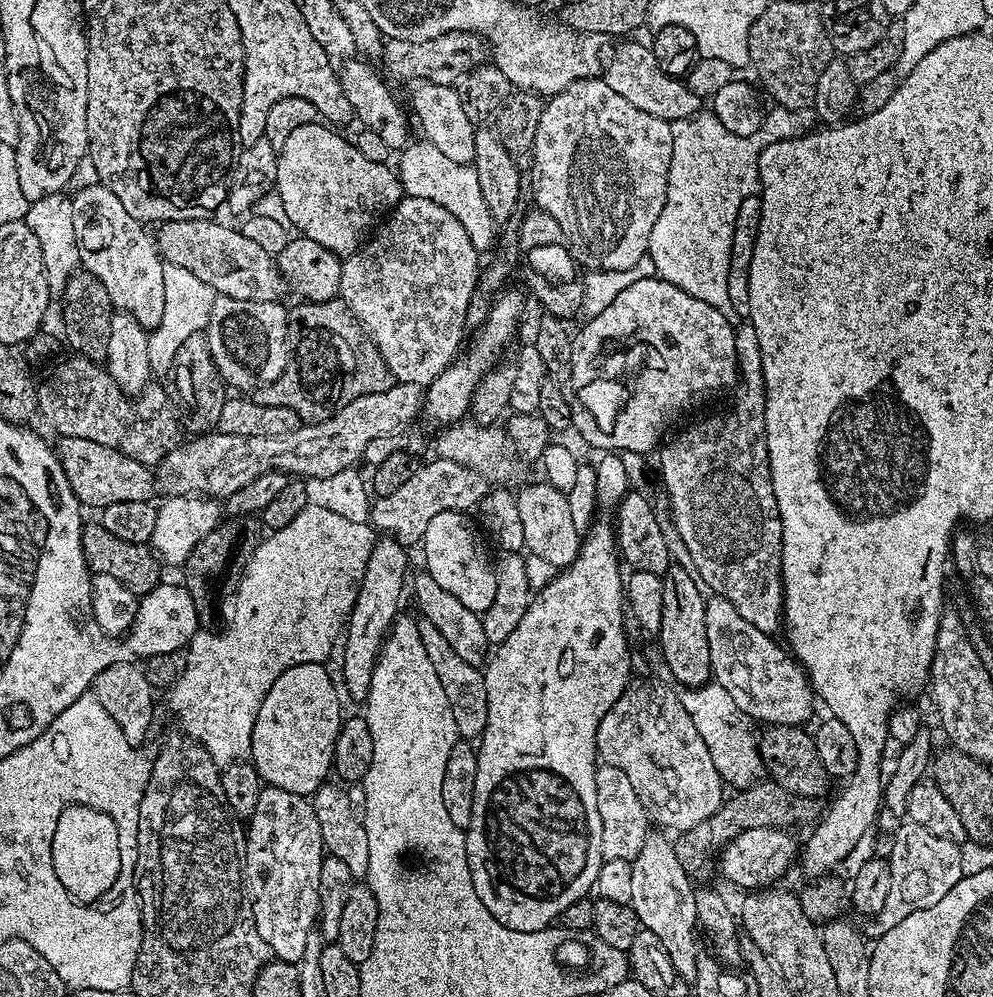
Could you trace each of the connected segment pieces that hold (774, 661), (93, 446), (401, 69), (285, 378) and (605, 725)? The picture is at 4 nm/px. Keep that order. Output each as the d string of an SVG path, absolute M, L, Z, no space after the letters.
M713 595L706 603L706 638L710 642L710 666L715 683L721 684L723 689L730 694L731 698L741 707L748 718L753 721L761 720L761 725L771 726L773 724L781 724L782 726L804 726L807 720L812 716L812 700L814 704L814 693L811 684L808 683L807 675L803 668L800 667L795 656L789 654L783 647L779 648L775 644L773 637L769 633L758 630L754 626L750 626L750 622L746 622L746 618L742 618L742 614L738 614L738 610L734 610L734 606L724 596Z
M61 436L58 443L60 465L68 479L68 489L76 495L85 509L103 510L106 506L114 506L114 502L153 499L152 492L157 491L157 486L151 467L119 453L116 449L90 442L89 439Z
M451 32L438 38L430 38L422 42L409 40L388 40L382 53L383 71L396 80L419 82L429 80L435 84L451 84L464 79L468 73L480 67L489 59L490 52L485 41L474 32Z
M337 298L297 305L288 314L288 364L279 378L259 393L262 406L286 406L298 414L301 422L320 424L335 416L342 406L354 402L354 398L390 390L393 374L345 300Z
M655 678L647 679L633 679L618 702L606 710L596 731L596 755L603 763L622 770L622 774L630 778L630 786L634 786L638 798L655 823L657 820L668 828L676 828L677 833L686 832L710 818L720 808L726 799L726 784L715 769L714 761L710 758L710 752L706 743L702 742L697 727L679 702L677 689Z

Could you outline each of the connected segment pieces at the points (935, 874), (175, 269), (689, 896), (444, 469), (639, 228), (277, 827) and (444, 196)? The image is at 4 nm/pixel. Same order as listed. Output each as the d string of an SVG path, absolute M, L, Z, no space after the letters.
M904 822L894 833L896 841L892 844L892 856L888 860L890 866L890 894L886 898L886 906L878 910L871 921L873 937L879 938L885 932L894 930L902 918L910 918L918 910L926 910L938 906L950 890L964 876L962 874L962 858L960 844L945 837L936 837L929 830L911 822Z
M165 263L162 274L164 298L160 309L160 320L155 328L148 332L150 366L157 373L167 373L174 362L174 354L178 354L178 346L190 338L190 334L204 332L208 327L210 310L214 306L217 295L211 286L202 282L190 270L182 270L182 266Z
M650 834L642 846L642 850L632 861L632 902L631 906L638 914L641 925L649 928L662 942L666 954L670 954L670 962L674 962L677 976L683 980L695 981L698 970L698 958L701 949L696 949L698 925L694 910L694 881L682 868L673 848L673 841L664 836Z
M433 458L429 464L421 463L416 473L404 485L398 486L394 494L379 497L371 505L370 524L373 529L381 528L384 531L381 533L387 534L399 544L419 545L426 534L426 526L430 518L434 518L434 514L475 509L489 490L489 481L473 468L467 468L453 460Z
M603 78L575 80L569 88L562 90L545 103L544 113L538 122L538 134L534 134L534 146L530 153L531 159L536 159L536 204L558 222L567 240L567 249L581 269L598 272L630 270L630 266L634 266L643 255L648 254L650 230L654 230L654 222L658 222L658 214L662 212L666 200L670 158L673 154L674 138L671 123L662 118L654 118L654 114L646 114L646 110L638 110L638 106L626 102L622 94L610 90L610 86Z
M264 786L260 790L258 807L246 821L246 828L248 836L246 832L242 844L242 880L246 885L247 903L252 905L258 934L262 934L275 959L295 964L302 958L302 950L306 950L306 938L310 930L317 927L320 915L318 874L322 874L322 862L326 855L320 819L305 797Z
M423 138L417 140L418 142L411 141L400 154L402 160L400 168L398 167L398 175L403 193L407 196L426 198L449 210L450 214L454 214L462 224L463 229L470 234L470 240L476 251L481 254L487 253L486 250L493 246L495 238L497 241L498 228L493 215L487 209L486 202L483 201L475 167L451 161L429 140Z

